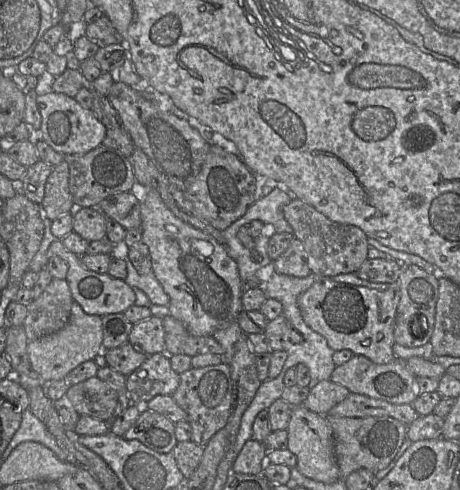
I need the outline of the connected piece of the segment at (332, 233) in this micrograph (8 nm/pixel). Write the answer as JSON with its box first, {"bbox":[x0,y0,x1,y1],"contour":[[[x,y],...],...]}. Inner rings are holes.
{"bbox":[283,198,369,277],"contour":[[[292,198],[284,207],[283,213],[292,227],[292,234],[303,244],[309,255],[308,264],[311,273],[323,277],[355,273],[369,258],[368,237],[360,228],[334,222],[298,198]]]}

